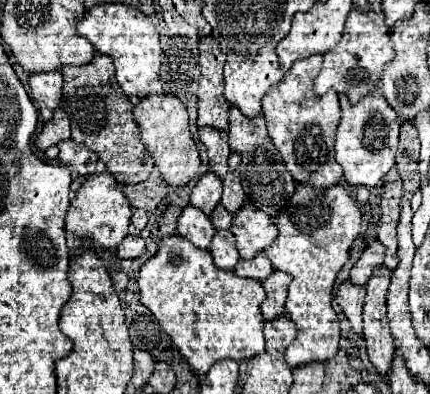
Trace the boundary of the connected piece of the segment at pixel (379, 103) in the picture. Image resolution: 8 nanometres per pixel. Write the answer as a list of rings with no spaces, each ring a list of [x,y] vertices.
[[[373,89],[369,95],[361,97],[357,103],[351,103],[345,93],[339,97],[341,97],[343,117],[335,137],[335,159],[343,167],[343,173],[349,185],[381,187],[383,177],[395,165],[395,151],[399,147],[397,113],[385,101],[379,89]]]

